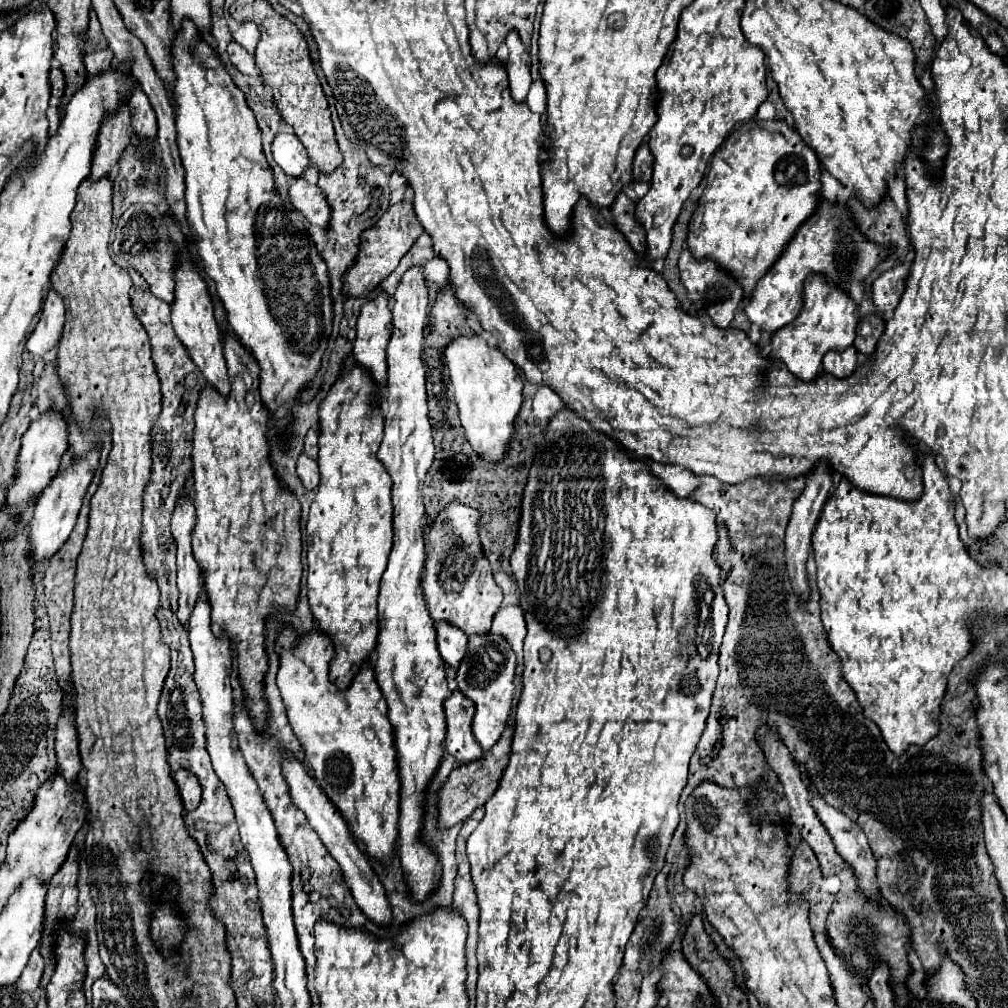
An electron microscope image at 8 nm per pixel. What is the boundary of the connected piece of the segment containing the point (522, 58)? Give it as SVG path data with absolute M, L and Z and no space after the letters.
M510 33L510 37L506 37L506 45L510 49L510 61L508 61L506 71L510 77L512 99L518 103L524 103L528 89L530 89L530 83L532 83L530 53L522 45L522 41L518 41L518 33Z

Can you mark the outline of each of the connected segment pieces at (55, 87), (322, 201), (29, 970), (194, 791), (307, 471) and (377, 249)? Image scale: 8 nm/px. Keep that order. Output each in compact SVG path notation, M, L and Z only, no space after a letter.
M52 69L50 71L50 87L52 87L52 95L54 97L62 97L64 95L66 81L64 81L64 73L60 69Z
M304 177L296 179L290 187L290 199L292 205L312 223L322 229L328 229L330 225L330 205L326 197L322 195L322 189L318 185L310 185Z
M36 947L32 953L30 953L30 961L26 965L26 969L22 971L20 979L18 979L18 989L26 991L26 993L34 993L40 985L40 979L42 979L42 971L44 971L44 957L40 955L40 947Z
M186 769L176 771L172 777L174 777L174 783L178 787L178 795L182 799L184 809L186 811L196 809L198 807L198 801L200 801L200 795L202 795L202 789L198 785L198 779L190 771L186 771Z
M304 453L298 457L298 477L306 489L316 489L320 483L318 463Z
M400 201L396 205L390 205L390 209L380 217L380 221L362 233L362 245L358 261L346 271L344 277L344 293L348 297L366 297L372 293L400 263L400 259L408 253L408 249L416 243L416 239L424 233L424 227L418 223L412 203Z

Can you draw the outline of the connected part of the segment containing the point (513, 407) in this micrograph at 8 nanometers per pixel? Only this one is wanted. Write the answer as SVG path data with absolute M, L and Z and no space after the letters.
M476 335L472 339L454 339L444 351L444 363L448 369L448 377L450 377L448 379L450 391L454 395L454 401L458 407L458 417L464 427L464 435L466 435L468 443L482 459L486 459L490 463L502 461L508 453L510 441L514 439L514 421L522 407L522 379L518 377L516 365L500 349L490 349L480 335Z

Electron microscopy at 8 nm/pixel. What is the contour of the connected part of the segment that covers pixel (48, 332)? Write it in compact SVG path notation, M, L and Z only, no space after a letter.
M50 291L44 301L42 317L26 343L26 351L34 357L44 357L58 345L62 327L64 327L64 303L62 297Z

